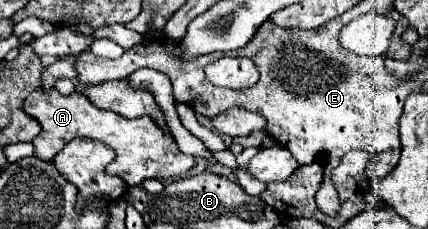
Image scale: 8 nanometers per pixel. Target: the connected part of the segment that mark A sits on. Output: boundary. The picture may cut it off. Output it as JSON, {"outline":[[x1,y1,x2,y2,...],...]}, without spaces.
{"outline":[[53,88,51,92,47,92,47,96,43,96,39,90,35,90,29,94,25,108,33,118,39,120,43,128,41,134,33,140,35,156,39,156,41,160,53,160,57,152,63,150,63,146,73,138,79,138,79,136,95,138,105,142,117,152,117,158,107,166,107,174,123,178,129,186,137,186,147,178,167,180,167,178,183,176,197,162,193,156,183,154,177,142,171,136,167,136,167,132,163,132,159,124,151,120,151,116,129,120,115,112,95,108,83,94,77,94,77,92,71,96,63,96]]}

